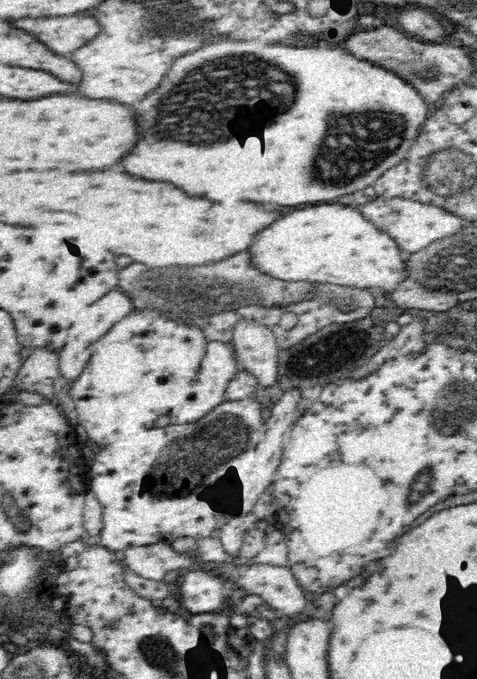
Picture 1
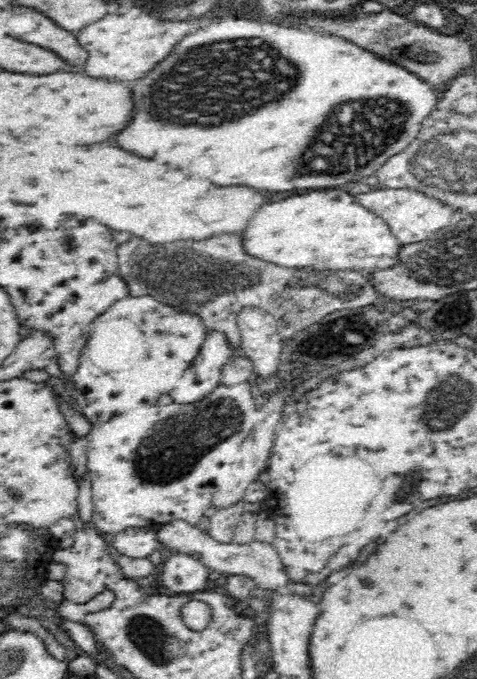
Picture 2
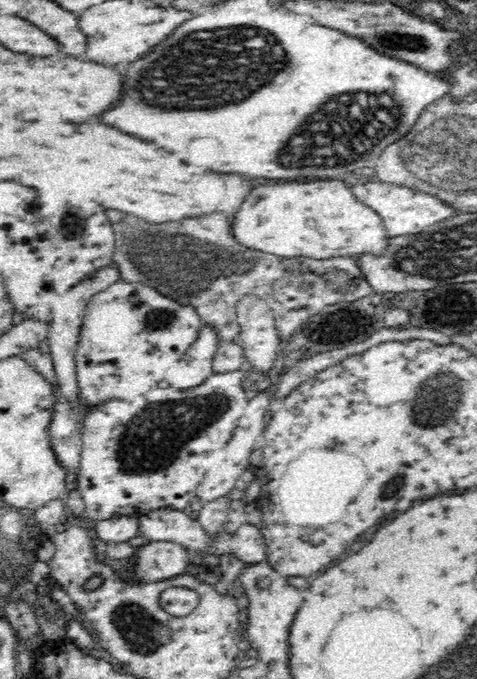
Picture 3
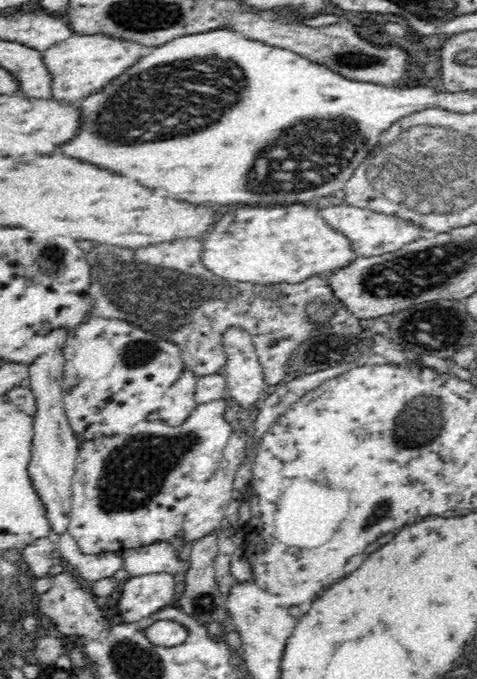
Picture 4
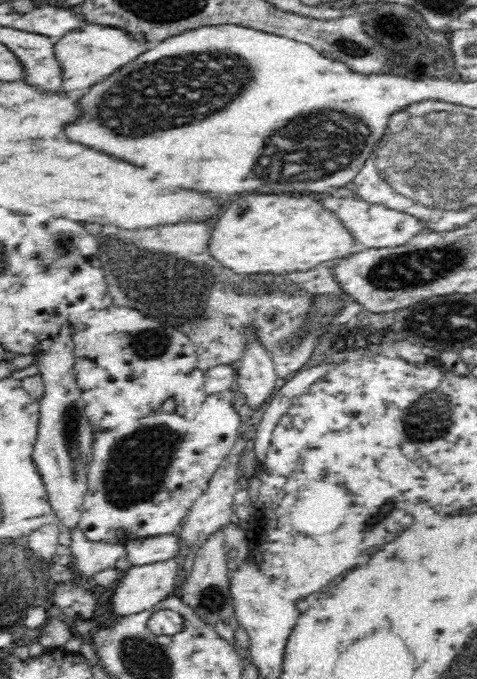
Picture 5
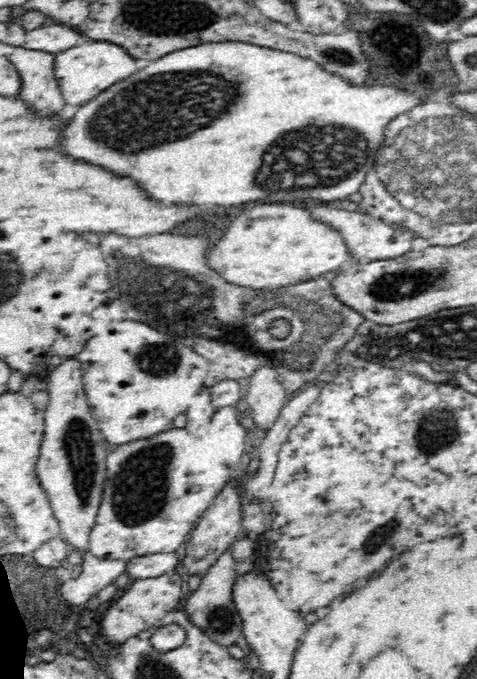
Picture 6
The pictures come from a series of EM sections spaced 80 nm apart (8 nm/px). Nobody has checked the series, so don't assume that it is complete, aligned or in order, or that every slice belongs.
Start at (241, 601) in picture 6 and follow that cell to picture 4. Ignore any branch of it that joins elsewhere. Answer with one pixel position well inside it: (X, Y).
(264, 628)

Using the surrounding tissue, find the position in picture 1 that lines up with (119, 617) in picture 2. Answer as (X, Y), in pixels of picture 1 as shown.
(127, 640)

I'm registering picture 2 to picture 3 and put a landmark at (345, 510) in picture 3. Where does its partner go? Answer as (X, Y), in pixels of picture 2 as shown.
(352, 521)

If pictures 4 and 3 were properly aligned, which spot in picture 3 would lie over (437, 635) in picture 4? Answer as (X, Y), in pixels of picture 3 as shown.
(438, 618)

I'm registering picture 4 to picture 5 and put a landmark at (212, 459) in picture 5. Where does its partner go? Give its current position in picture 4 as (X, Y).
(199, 471)

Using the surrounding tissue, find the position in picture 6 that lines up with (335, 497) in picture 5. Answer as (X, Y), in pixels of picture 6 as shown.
(348, 507)

